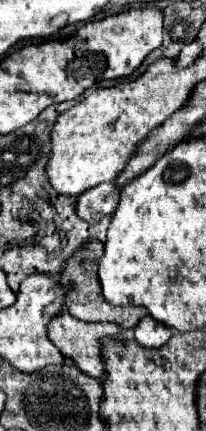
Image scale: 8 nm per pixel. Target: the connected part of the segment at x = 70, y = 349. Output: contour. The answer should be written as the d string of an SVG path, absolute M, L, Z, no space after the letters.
M62 309L62 313L58 317L54 317L48 323L48 335L52 339L52 343L62 351L62 355L74 359L74 363L80 367L80 371L84 371L90 377L102 379L102 361L100 361L100 341L102 339L126 339L122 329L114 323L86 323L80 319L74 319L66 309Z

